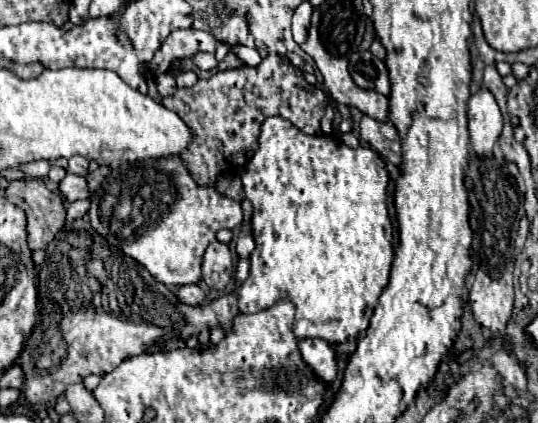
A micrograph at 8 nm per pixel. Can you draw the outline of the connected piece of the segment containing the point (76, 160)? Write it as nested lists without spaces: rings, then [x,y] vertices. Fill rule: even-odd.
[[[72,156],[70,158],[70,166],[68,170],[72,174],[78,174],[78,176],[86,176],[88,174],[88,160],[84,156]]]

